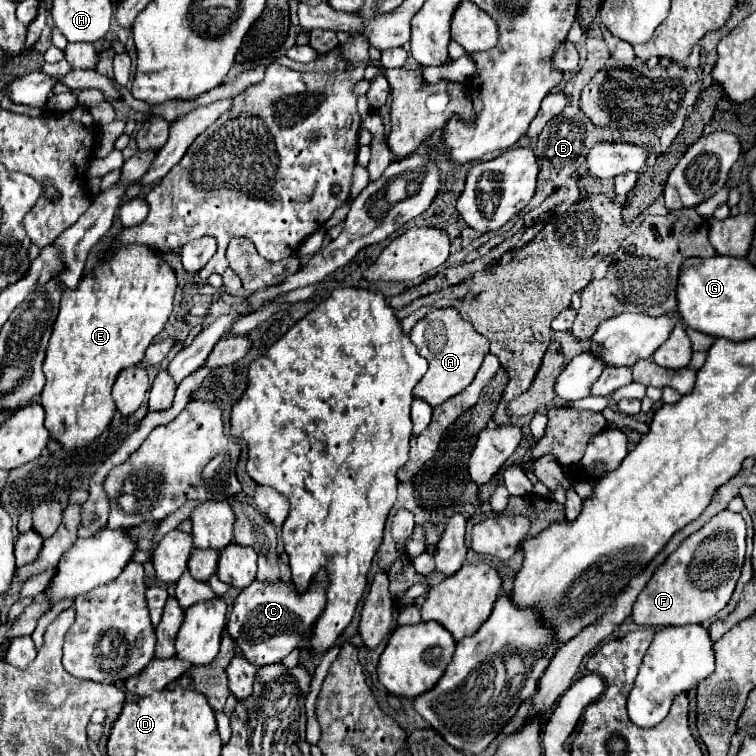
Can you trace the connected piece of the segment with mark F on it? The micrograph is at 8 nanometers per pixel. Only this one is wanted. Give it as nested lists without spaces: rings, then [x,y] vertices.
[[[728,509],[714,515],[700,531],[686,537],[680,547],[654,571],[632,607],[632,621],[640,627],[666,627],[704,623],[730,601],[746,551],[746,523]]]

